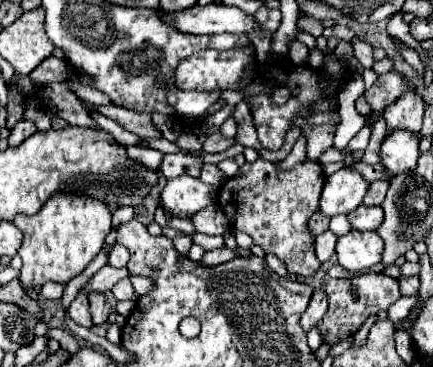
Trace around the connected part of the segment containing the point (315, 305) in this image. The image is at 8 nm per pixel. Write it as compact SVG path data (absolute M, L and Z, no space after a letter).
M316 288L314 294L312 294L312 300L310 300L308 308L306 308L306 312L302 314L302 320L300 320L302 328L308 332L314 324L318 324L322 320L322 316L326 314L326 310L328 310L326 292L324 292L324 288Z

